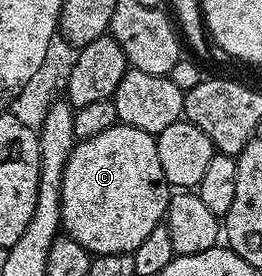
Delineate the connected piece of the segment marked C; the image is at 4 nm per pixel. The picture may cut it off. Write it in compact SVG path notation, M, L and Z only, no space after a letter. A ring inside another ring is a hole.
M117 122L112 129L96 133L96 137L75 142L62 174L61 230L80 241L91 256L132 253L136 245L140 245L140 241L165 220L171 194L170 182L164 177L164 169L160 169L157 138L144 133L144 129L132 129L132 125Z

